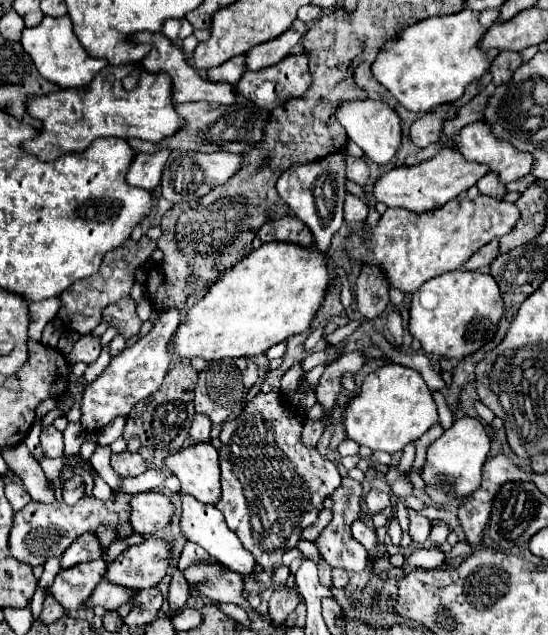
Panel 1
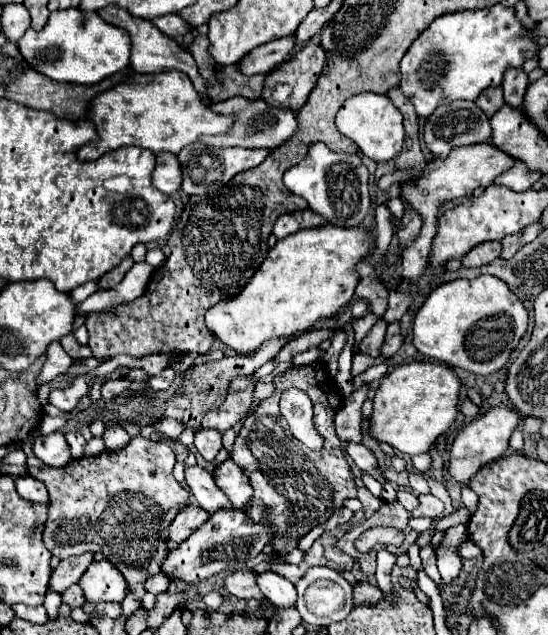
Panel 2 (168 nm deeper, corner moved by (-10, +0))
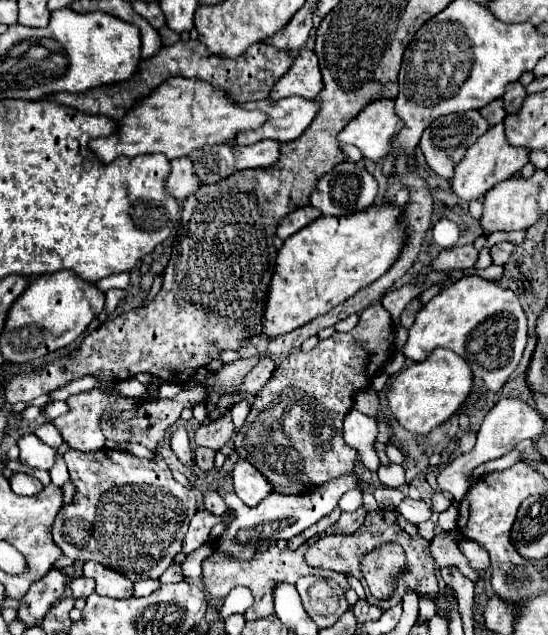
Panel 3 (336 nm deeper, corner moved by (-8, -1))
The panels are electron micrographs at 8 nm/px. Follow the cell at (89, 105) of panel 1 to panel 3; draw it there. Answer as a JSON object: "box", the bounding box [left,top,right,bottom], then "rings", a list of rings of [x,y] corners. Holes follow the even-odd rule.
{"box":[92,78,266,164],"rings":[[[170,78],[160,84],[148,98],[140,100],[120,122],[118,136],[92,140],[92,152],[110,164],[118,156],[142,156],[162,152],[168,160],[188,156],[192,150],[202,148],[206,144],[234,144],[238,132],[256,130],[266,122],[266,114],[260,110],[246,110],[238,102],[234,102],[228,92],[214,88],[202,80],[186,80],[186,78]]]}

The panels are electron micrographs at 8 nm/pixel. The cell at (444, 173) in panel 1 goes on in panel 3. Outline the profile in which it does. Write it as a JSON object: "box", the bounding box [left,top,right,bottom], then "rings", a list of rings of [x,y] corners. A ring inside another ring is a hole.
{"box":[452,124,528,200],"rings":[[[496,124],[490,126],[488,132],[484,136],[478,138],[478,142],[468,148],[466,156],[460,160],[460,164],[456,166],[456,176],[452,180],[452,190],[462,198],[462,200],[474,200],[474,198],[482,198],[488,190],[492,190],[498,182],[512,178],[514,174],[518,174],[526,164],[528,164],[528,150],[526,148],[512,148],[506,140],[504,134],[504,124]]]}

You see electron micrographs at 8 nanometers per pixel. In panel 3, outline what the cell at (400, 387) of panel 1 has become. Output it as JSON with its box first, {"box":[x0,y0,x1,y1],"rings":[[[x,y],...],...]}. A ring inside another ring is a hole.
{"box":[388,348,472,436],"rings":[[[446,348],[432,350],[432,356],[424,362],[416,362],[410,368],[402,370],[388,392],[388,404],[392,410],[392,416],[404,426],[408,432],[428,436],[432,428],[444,424],[468,398],[472,390],[472,370],[468,368],[468,362],[456,352]]]}

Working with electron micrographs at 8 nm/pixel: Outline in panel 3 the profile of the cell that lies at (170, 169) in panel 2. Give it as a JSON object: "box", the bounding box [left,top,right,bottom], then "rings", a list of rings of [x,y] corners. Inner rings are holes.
{"box":[166,158,202,200],"rings":[[[176,158],[170,164],[172,164],[172,172],[170,172],[168,180],[166,180],[166,190],[176,200],[184,200],[184,198],[196,194],[202,182],[196,176],[190,158]]]}

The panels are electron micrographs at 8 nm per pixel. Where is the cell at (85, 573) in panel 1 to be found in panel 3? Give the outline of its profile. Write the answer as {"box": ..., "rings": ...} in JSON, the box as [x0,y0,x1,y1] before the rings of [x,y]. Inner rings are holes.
{"box":[84,562,134,598],"rings":[[[84,562],[84,576],[96,580],[96,592],[110,598],[130,598],[134,592],[134,582],[120,572],[106,568],[96,562]]]}

